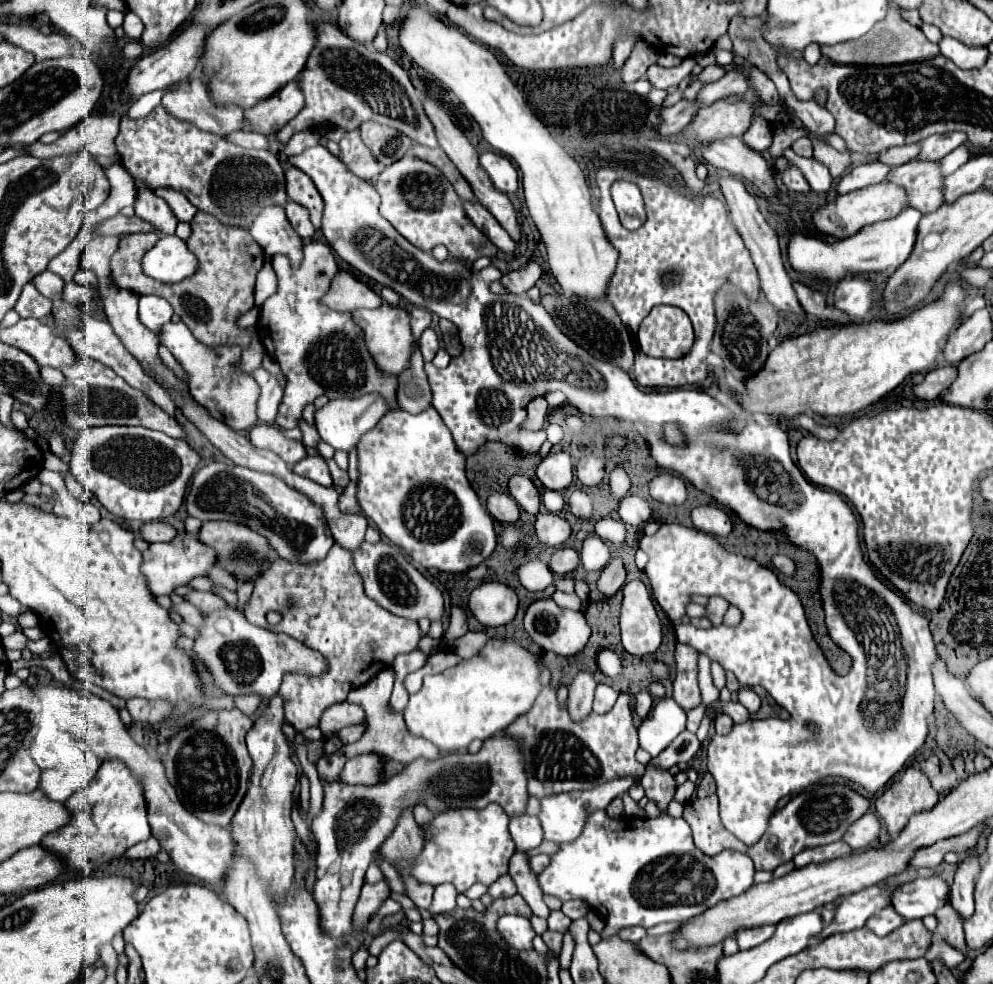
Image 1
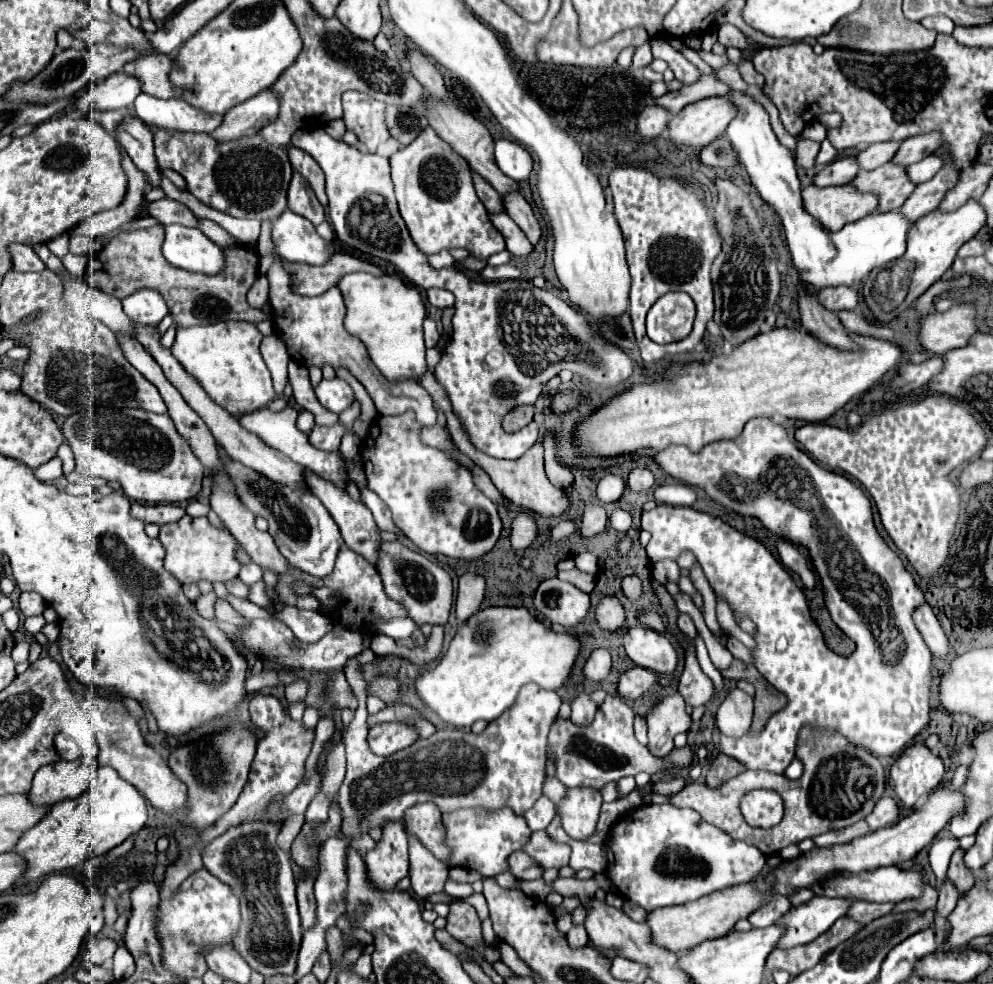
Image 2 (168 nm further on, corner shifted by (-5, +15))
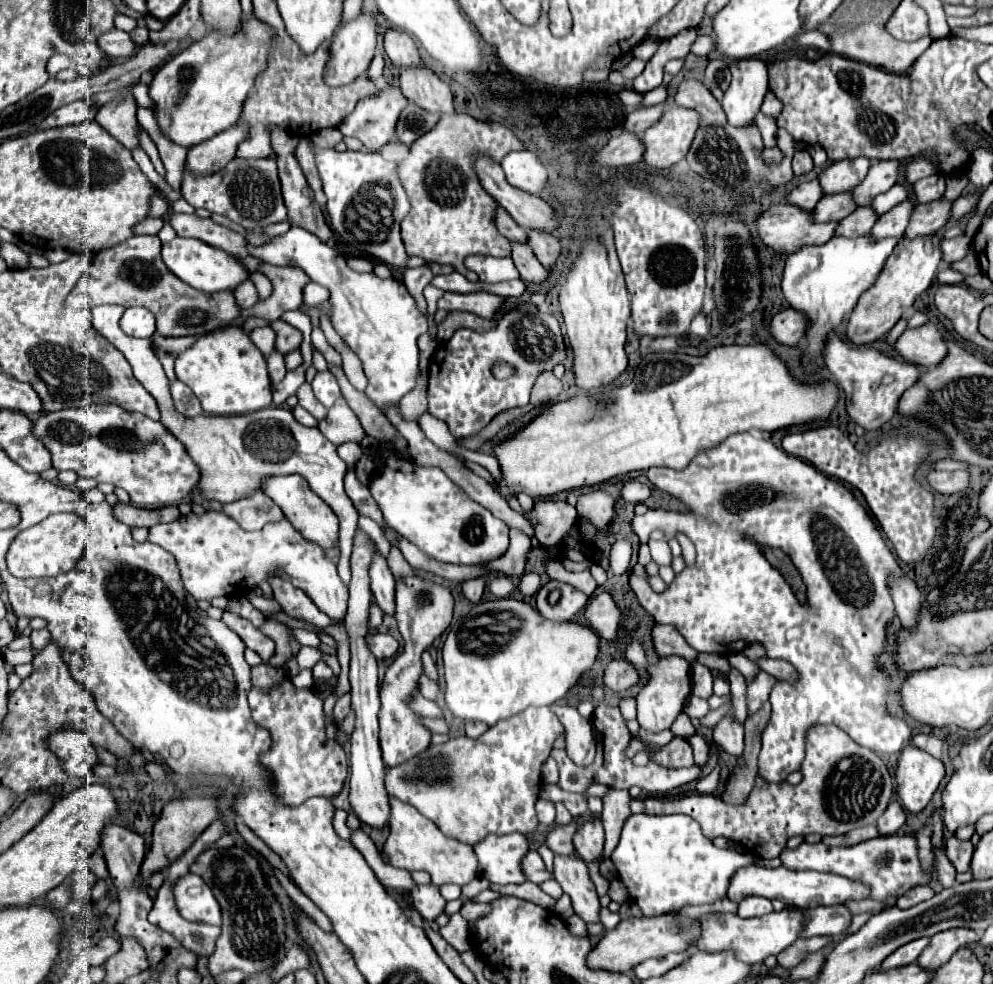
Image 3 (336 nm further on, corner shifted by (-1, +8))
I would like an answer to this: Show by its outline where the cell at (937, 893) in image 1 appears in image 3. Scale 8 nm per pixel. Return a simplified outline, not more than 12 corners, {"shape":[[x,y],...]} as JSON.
{"shape":[[750,865],[726,895],[780,899],[800,909],[866,899],[862,883],[832,873]]}

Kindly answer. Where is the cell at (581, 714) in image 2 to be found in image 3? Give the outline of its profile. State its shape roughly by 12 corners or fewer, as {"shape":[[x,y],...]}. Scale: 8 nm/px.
{"shape":[[550,705],[566,729],[566,753],[578,767],[594,761],[596,737],[574,707]]}

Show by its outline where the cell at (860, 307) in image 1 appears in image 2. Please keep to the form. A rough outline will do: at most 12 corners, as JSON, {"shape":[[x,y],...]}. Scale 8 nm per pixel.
{"shape":[[850,286],[824,288],[818,294],[824,308],[854,310],[860,294]]}

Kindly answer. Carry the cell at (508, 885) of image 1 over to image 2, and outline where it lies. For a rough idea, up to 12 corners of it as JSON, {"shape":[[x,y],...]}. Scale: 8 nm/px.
{"shape":[[522,850],[508,858],[510,874],[518,880],[542,878],[540,868]]}

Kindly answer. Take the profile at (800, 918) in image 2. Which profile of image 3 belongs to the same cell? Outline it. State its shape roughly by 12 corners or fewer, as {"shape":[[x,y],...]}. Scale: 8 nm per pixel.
{"shape":[[804,911],[696,919],[692,947],[762,963],[798,939]]}

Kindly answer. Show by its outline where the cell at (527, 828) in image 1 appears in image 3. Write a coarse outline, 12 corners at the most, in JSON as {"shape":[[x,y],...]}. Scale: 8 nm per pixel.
{"shape":[[538,799],[536,813],[542,825],[552,825],[556,811],[548,799]]}

